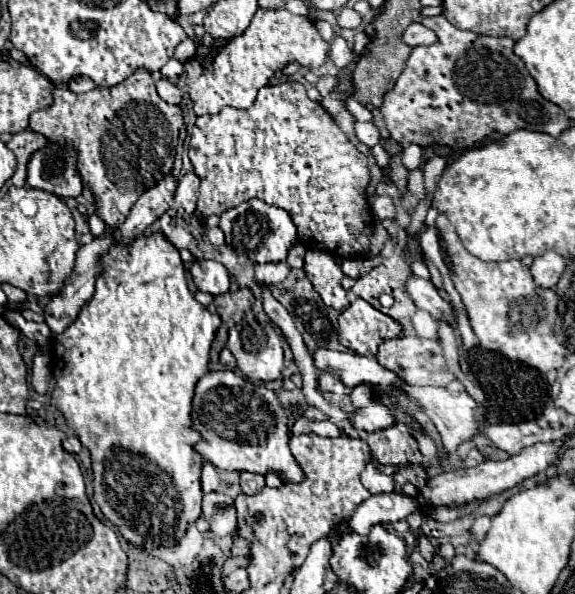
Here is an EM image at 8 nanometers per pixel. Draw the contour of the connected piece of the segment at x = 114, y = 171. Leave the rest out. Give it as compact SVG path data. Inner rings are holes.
M137 69L123 83L97 87L77 95L67 87L55 87L53 105L31 115L31 131L49 141L71 147L77 153L81 179L93 191L97 215L109 227L119 227L137 197L153 187L173 167L183 111L179 105L161 101L155 79L147 69ZM109 133L109 139L103 139Z

